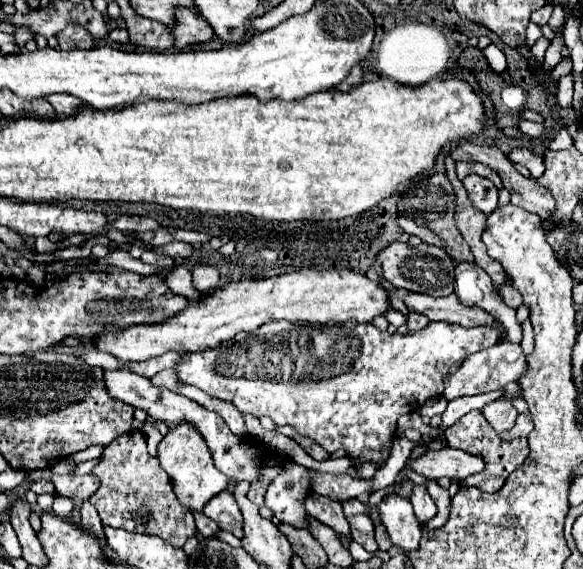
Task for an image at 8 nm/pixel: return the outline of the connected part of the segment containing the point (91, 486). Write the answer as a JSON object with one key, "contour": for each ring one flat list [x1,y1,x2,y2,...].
{"contour":[[34,470,34,472,28,474,28,478,30,480,44,478,44,480,52,482,56,492,72,498,76,506,80,506,80,502,84,502,84,500,89,500,100,486,100,480,92,474,86,474,86,476,56,476,50,470]]}

